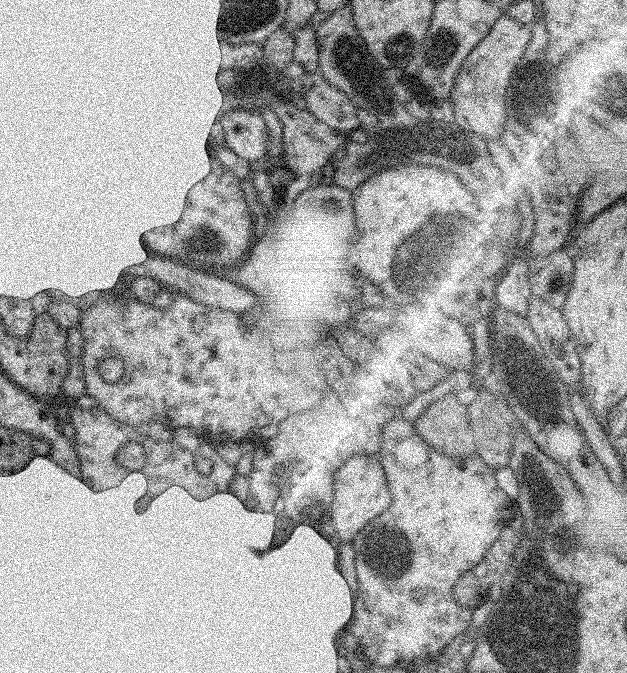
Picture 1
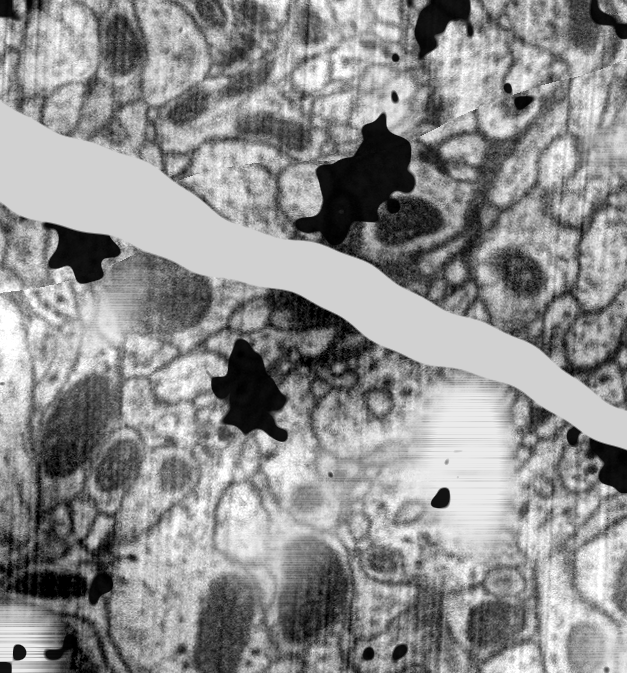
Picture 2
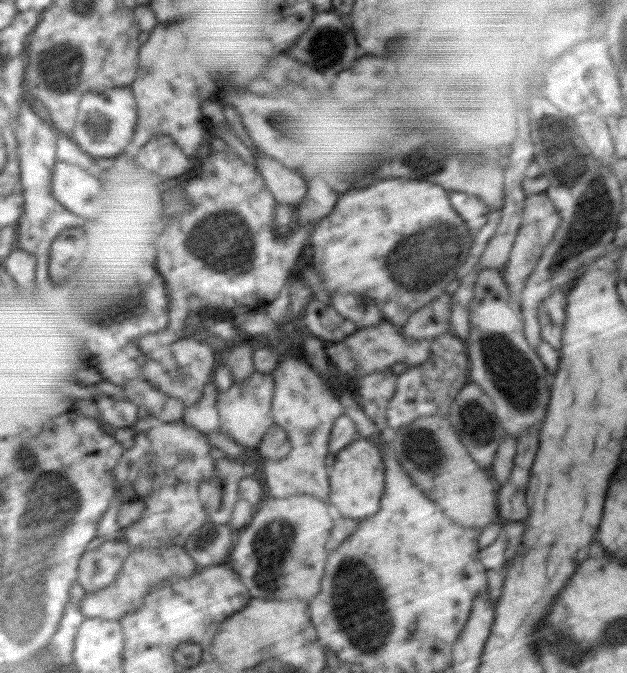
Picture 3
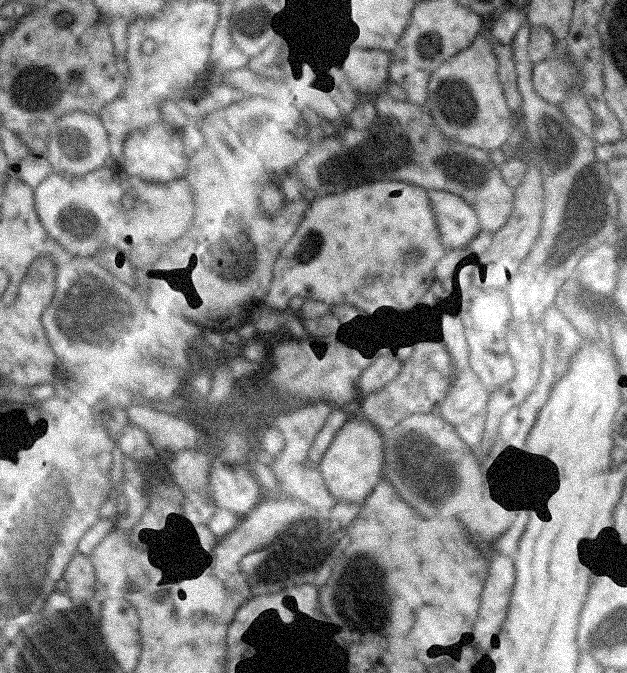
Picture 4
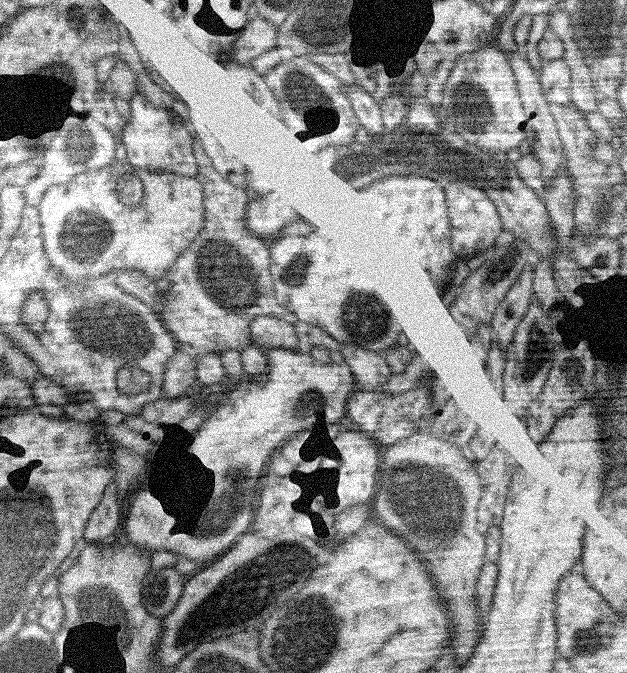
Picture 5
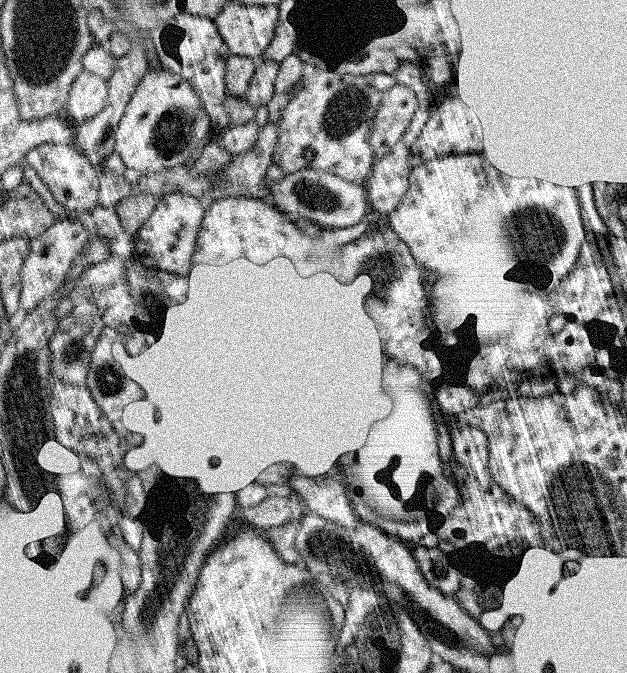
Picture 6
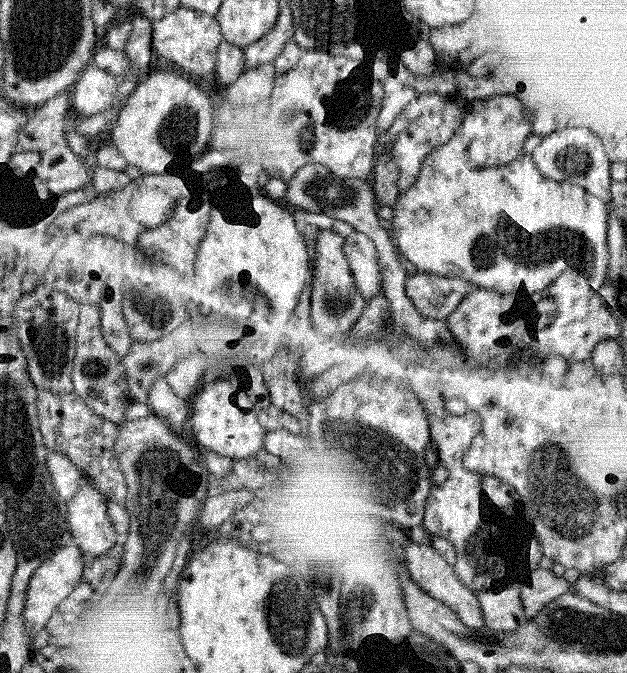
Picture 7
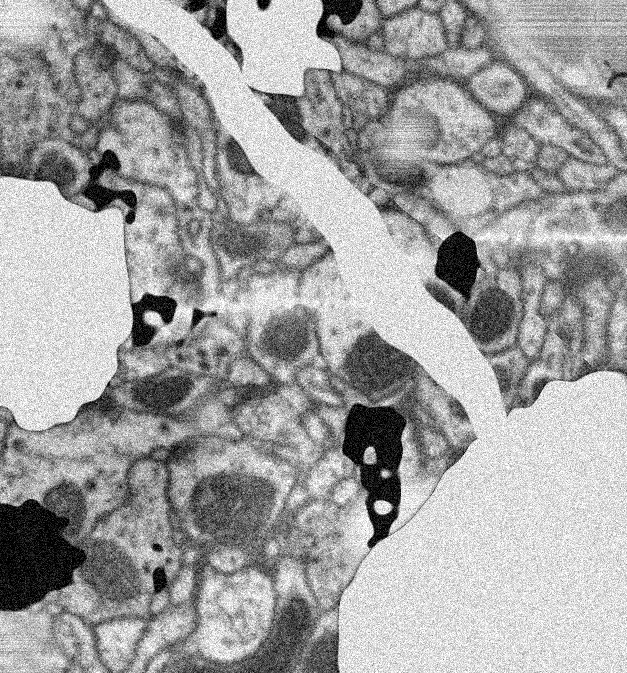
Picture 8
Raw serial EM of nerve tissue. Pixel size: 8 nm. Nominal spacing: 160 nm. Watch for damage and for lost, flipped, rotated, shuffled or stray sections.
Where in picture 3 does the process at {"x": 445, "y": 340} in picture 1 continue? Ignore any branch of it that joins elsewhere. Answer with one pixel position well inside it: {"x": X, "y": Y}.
{"x": 373, "y": 350}

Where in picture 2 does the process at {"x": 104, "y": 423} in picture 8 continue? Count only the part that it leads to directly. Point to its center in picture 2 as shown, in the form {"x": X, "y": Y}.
{"x": 579, "y": 646}

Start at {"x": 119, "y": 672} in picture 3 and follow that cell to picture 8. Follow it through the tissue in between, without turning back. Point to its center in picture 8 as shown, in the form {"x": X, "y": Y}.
{"x": 118, "y": 640}

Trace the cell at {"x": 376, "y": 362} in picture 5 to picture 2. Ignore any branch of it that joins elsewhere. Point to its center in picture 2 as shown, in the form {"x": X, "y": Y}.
{"x": 252, "y": 316}

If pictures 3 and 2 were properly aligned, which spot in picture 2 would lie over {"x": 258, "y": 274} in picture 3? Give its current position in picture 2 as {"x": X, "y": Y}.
{"x": 365, "y": 252}

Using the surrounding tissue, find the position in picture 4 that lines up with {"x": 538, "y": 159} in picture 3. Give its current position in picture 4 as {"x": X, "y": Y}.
{"x": 530, "y": 154}

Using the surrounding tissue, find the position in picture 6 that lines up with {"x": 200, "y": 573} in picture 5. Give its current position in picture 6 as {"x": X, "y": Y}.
{"x": 394, "y": 543}

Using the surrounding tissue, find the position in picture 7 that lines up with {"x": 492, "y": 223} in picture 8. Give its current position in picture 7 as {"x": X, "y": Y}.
{"x": 124, "y": 242}

